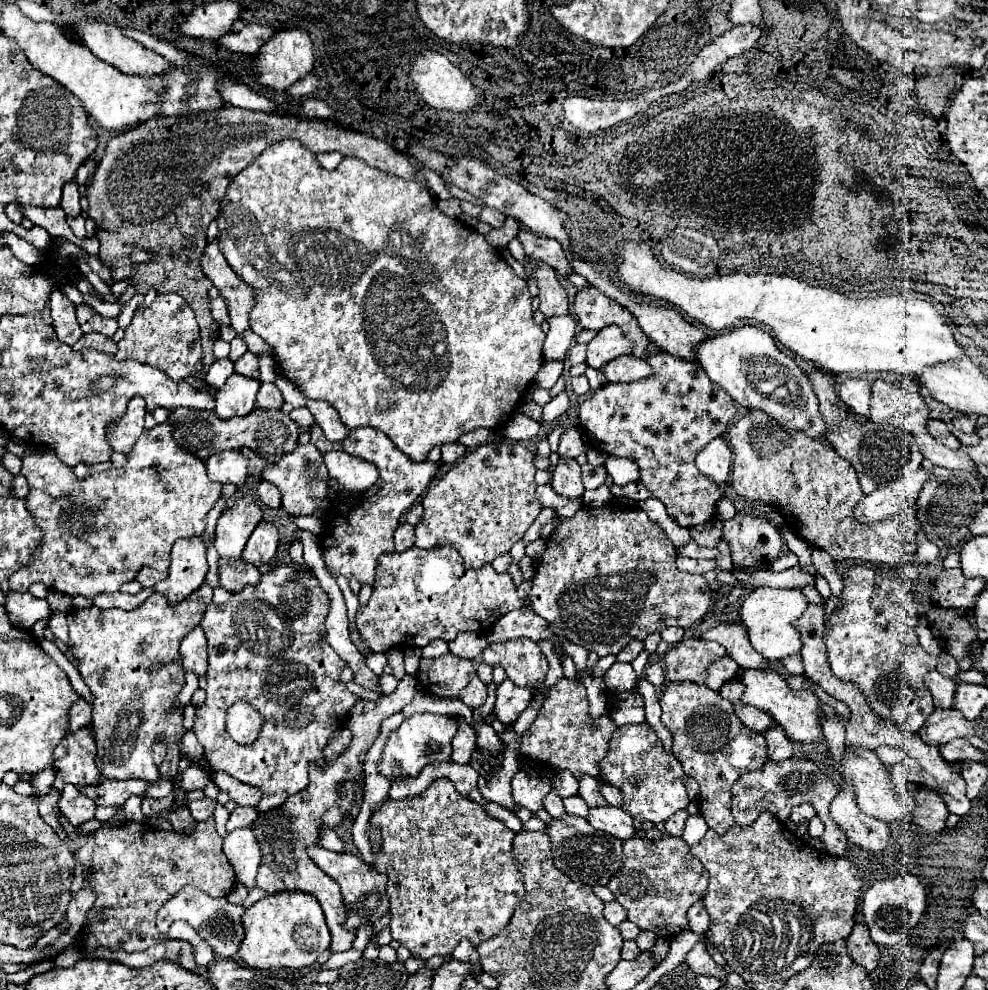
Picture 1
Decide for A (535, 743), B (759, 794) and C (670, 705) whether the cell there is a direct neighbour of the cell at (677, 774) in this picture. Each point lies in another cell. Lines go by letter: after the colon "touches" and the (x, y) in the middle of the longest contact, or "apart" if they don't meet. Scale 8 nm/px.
A: touches (606, 754)
B: apart
C: touches (680, 762)

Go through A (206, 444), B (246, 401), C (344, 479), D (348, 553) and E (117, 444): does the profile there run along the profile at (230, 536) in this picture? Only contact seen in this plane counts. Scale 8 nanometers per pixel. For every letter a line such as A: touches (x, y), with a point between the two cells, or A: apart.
A: apart
B: apart
C: apart
D: apart
E: apart

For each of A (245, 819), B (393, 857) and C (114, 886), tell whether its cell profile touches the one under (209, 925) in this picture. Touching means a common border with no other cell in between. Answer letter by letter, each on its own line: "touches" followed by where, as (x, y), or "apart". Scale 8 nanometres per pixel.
A: apart
B: apart
C: touches (175, 895)

